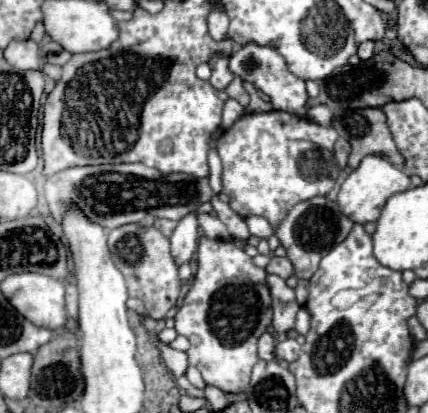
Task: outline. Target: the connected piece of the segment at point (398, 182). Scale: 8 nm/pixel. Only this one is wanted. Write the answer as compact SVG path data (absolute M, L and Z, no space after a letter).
M368 156L344 180L344 184L340 186L336 202L342 210L342 214L352 218L352 222L366 224L366 222L378 220L378 216L380 216L380 212L382 212L382 208L390 196L394 196L396 192L404 192L408 188L410 188L410 176L408 174L404 174L400 168L396 168L392 162L388 162L382 156Z

